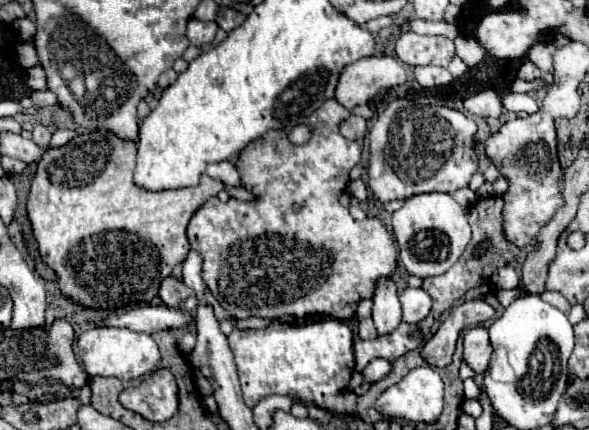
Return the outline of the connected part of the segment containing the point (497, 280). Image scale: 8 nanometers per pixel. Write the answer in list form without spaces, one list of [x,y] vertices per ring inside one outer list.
[[[506,265],[504,269],[498,269],[492,277],[490,277],[492,285],[496,289],[510,289],[518,285],[518,273],[512,269],[512,265]]]

